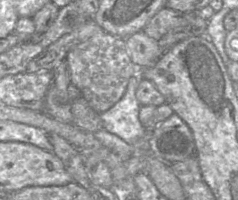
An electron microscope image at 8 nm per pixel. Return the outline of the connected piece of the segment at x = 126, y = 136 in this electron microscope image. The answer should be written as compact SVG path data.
M138 69L137 73L130 78L123 97L110 109L100 114L103 129L134 146L146 134L146 128L139 119L141 104L136 98L136 90L142 79Z

